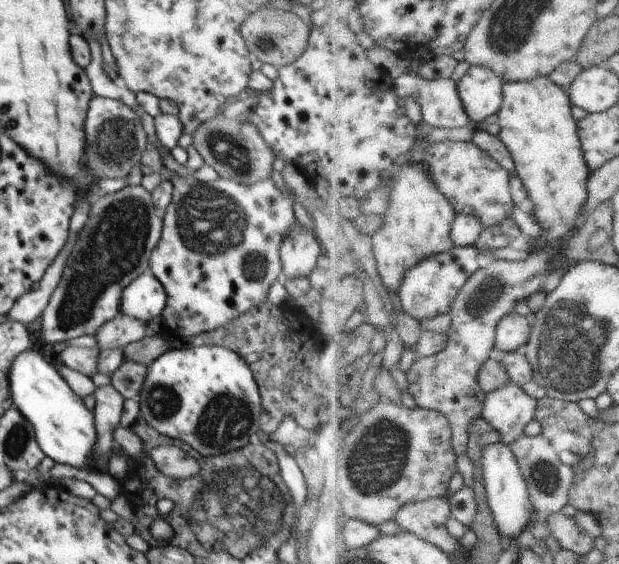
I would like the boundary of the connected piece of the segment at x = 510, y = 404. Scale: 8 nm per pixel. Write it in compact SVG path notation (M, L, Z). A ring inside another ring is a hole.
M511 381L509 385L487 395L483 417L512 446L520 440L528 425L537 418L540 401L530 397L523 387Z

